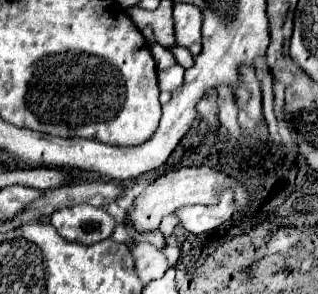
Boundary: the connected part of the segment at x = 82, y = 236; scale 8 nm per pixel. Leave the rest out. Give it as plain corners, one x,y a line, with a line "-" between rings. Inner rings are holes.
78,204
62,208
50,216
52,226
68,242
82,242
86,246
110,238
116,220
102,208
90,204

